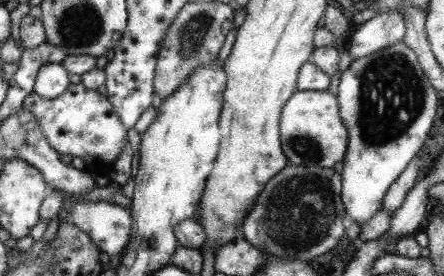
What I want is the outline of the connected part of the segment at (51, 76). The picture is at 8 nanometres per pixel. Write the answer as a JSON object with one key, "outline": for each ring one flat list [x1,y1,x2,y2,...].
{"outline":[[47,63,40,66,34,81,32,92,42,99,54,99,66,91,70,85,68,74,60,63]]}

